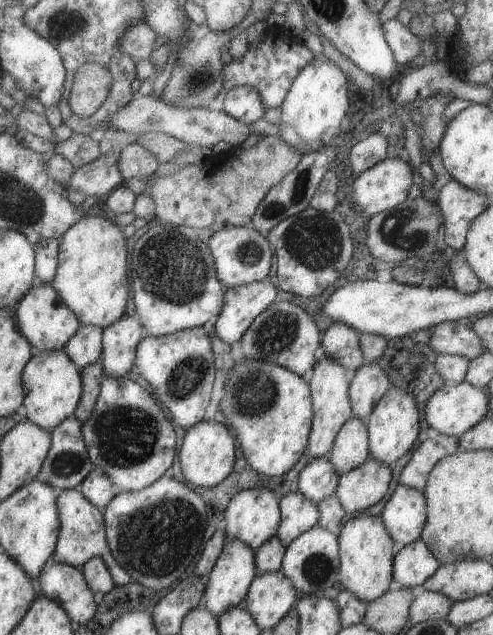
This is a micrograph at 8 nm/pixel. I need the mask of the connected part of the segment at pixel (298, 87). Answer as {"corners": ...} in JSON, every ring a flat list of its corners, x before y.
{"corners":[[321,54,313,56,297,77,293,78,283,98,277,135,302,154,331,145,351,104,347,93,351,89,347,81,349,78,334,62]]}

